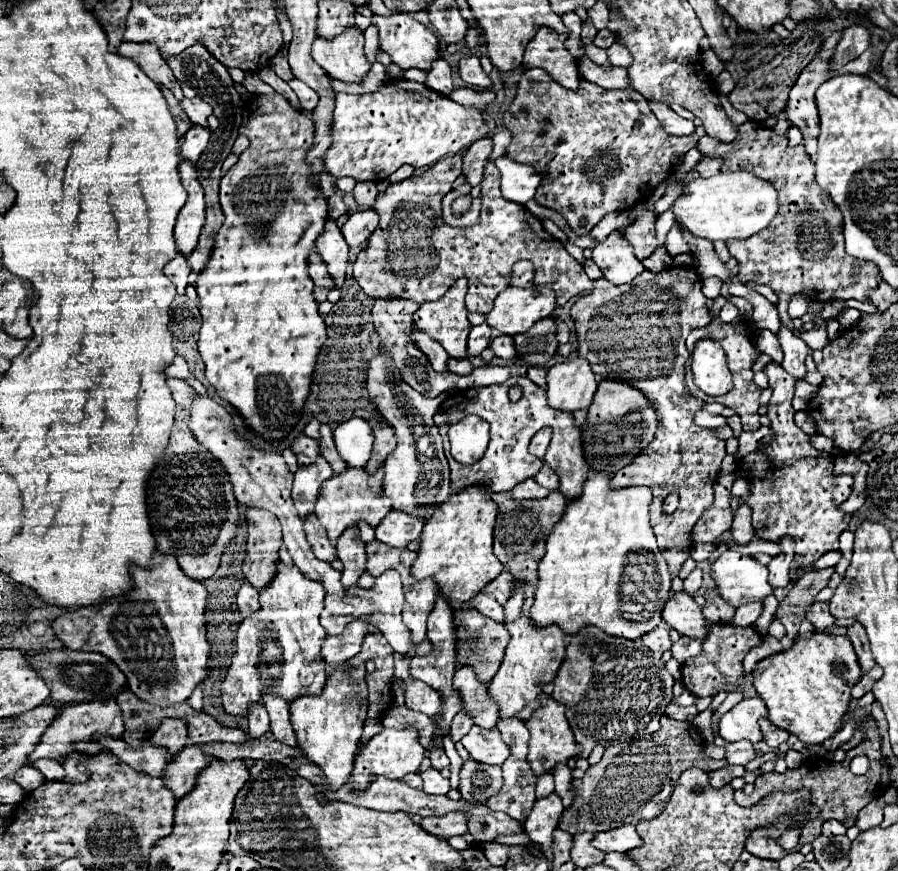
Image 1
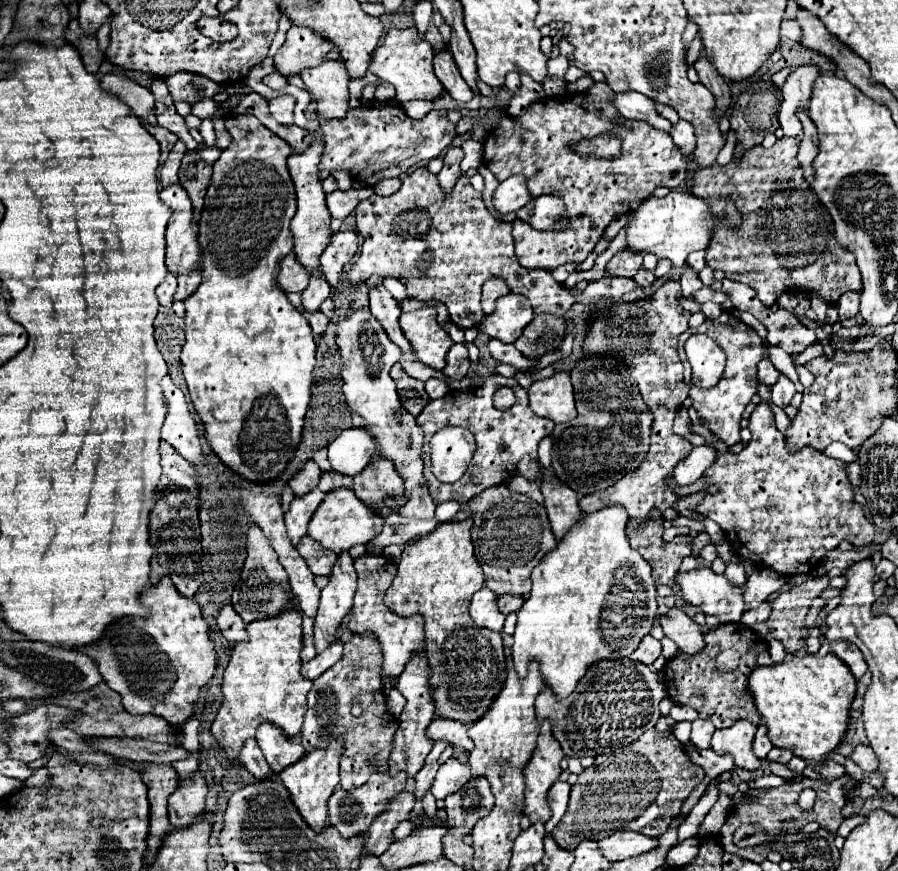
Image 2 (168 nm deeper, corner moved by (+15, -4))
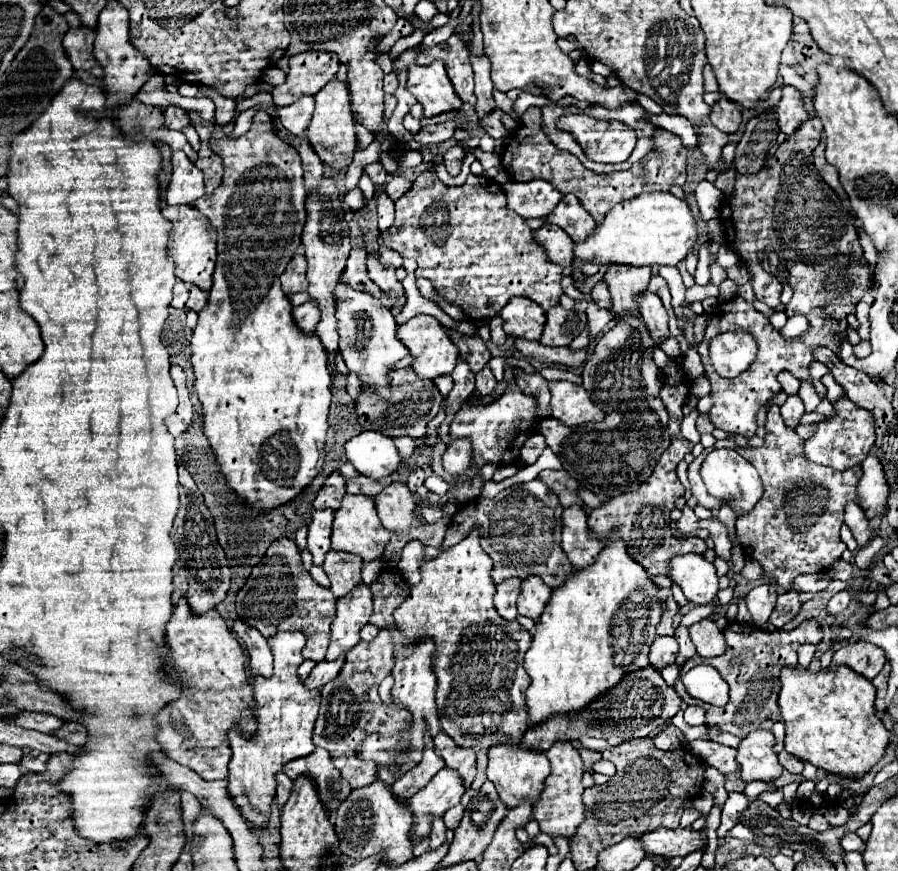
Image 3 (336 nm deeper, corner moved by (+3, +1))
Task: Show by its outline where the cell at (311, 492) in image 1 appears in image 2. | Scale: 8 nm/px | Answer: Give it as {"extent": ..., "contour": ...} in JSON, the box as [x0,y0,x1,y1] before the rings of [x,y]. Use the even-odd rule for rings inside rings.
{"extent":[284,488,324,546],"contour":[[[318,488],[316,490],[310,490],[308,494],[304,496],[294,496],[294,500],[290,502],[290,508],[288,512],[284,514],[284,520],[286,520],[286,530],[288,530],[288,536],[292,540],[292,544],[296,546],[300,542],[300,538],[306,534],[306,528],[308,528],[308,522],[314,514],[314,510],[318,508],[318,504],[322,502],[324,498],[324,492],[320,492]]]}

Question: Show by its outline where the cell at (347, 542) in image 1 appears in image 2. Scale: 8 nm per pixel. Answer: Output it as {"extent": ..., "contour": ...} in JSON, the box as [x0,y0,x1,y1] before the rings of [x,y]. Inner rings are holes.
{"extent":[314,552,356,652],"contour":[[[348,552],[338,554],[336,566],[332,568],[332,578],[322,590],[318,616],[314,620],[314,644],[322,652],[330,642],[336,640],[336,630],[342,618],[352,608],[352,598],[356,592],[356,572],[354,562]]]}

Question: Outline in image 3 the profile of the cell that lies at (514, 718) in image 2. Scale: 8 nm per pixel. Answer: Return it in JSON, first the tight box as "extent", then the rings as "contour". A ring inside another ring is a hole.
{"extent":[488,743,550,809],"contour":[[[502,743],[498,747],[490,747],[488,749],[488,779],[494,783],[498,797],[502,799],[502,803],[512,809],[516,805],[520,805],[522,801],[528,801],[530,805],[536,805],[536,801],[540,799],[540,793],[544,789],[544,781],[550,773],[550,763],[546,759],[546,753],[542,751],[528,751],[522,745],[508,745]]]}

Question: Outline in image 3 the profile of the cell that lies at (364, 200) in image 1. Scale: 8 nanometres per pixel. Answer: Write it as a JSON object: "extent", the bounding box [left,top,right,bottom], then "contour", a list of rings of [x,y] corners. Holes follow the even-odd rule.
{"extent":[306,79,356,171],"contour":[[[332,79],[316,97],[316,111],[314,117],[306,129],[306,139],[312,143],[312,149],[320,157],[324,165],[328,165],[334,171],[344,171],[352,163],[356,151],[356,131],[354,129],[354,117],[350,111],[350,97],[346,83],[340,83]]]}

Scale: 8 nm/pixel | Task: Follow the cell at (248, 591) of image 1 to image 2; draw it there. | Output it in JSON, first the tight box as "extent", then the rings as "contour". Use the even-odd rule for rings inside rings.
{"extent":[216,604,248,642],"contour":[[[226,604],[222,610],[220,610],[220,616],[216,620],[222,636],[228,640],[228,642],[240,642],[240,640],[246,640],[248,634],[244,630],[244,620],[240,618],[240,614],[236,614],[234,606]]]}

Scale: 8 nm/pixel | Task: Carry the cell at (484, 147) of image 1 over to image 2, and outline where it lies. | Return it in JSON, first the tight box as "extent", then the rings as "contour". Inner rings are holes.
{"extent":[438,146,464,194],"contour":[[[452,146],[448,148],[446,156],[444,156],[444,168],[440,170],[438,174],[438,182],[440,182],[440,188],[444,190],[444,194],[452,194],[454,190],[454,184],[458,180],[458,176],[462,174],[460,172],[460,162],[464,158],[464,152],[460,146]]]}

